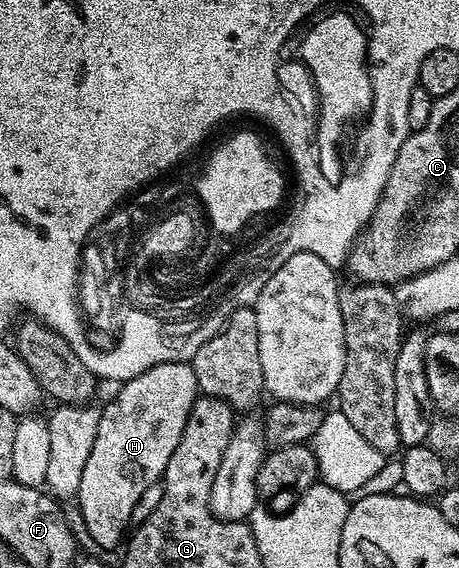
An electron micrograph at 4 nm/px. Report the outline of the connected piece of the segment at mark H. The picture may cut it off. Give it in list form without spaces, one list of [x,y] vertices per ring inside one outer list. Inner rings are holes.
[[[190,362],[158,364],[124,382],[114,392],[113,397],[119,403],[115,401],[115,407],[106,411],[107,419],[99,419],[103,422],[103,431],[97,429],[99,443],[93,441],[77,496],[83,527],[101,550],[111,551],[119,542],[119,546],[124,542],[134,505],[149,485],[162,480],[169,457],[173,457],[173,449],[177,449],[189,413],[200,395]]]

